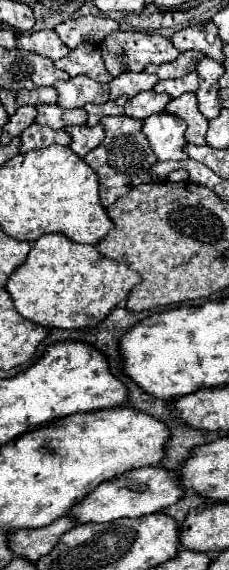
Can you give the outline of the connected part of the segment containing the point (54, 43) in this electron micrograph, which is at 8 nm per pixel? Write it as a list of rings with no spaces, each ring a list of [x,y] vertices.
[[[36,31],[30,35],[18,35],[18,49],[44,55],[52,61],[68,55],[66,43],[56,35],[56,31]]]

